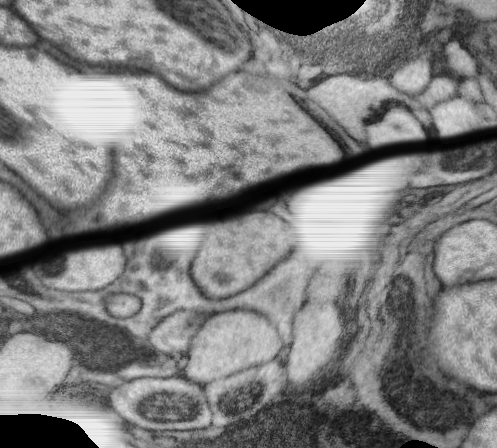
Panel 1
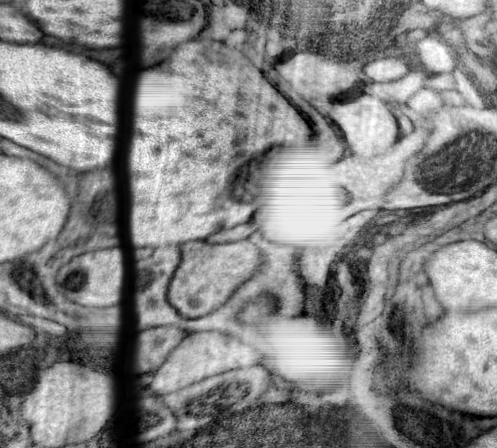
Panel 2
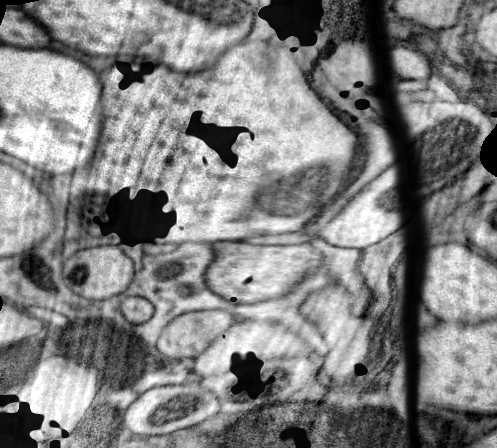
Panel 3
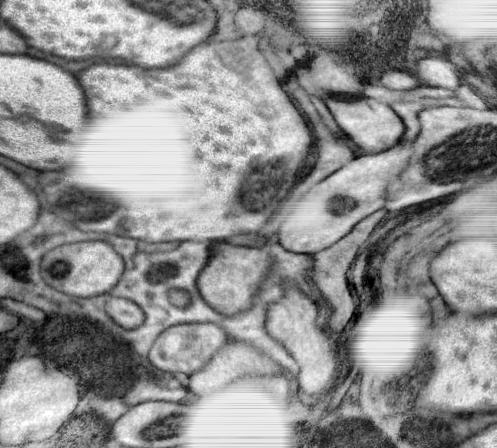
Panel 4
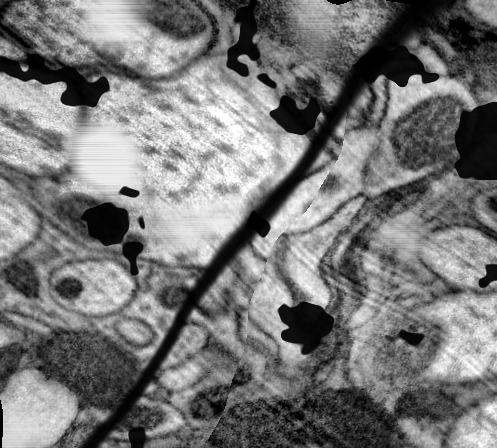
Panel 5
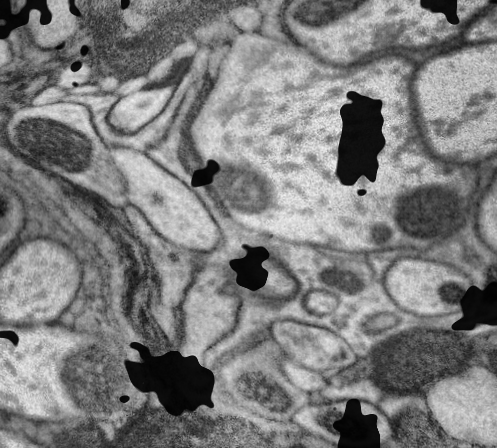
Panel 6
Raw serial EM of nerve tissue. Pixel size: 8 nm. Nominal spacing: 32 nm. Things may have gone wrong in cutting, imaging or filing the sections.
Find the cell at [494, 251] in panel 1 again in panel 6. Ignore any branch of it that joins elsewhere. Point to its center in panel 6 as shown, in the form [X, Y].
[39, 285]

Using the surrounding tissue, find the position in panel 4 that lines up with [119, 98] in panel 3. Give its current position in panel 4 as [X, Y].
[104, 97]

